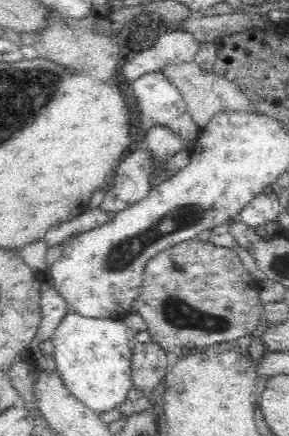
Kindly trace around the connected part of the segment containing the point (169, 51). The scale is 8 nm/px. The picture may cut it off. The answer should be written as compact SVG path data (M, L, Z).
M175 29L166 31L158 37L153 46L145 47L124 59L123 75L127 81L133 82L145 73L159 72L167 66L193 62L200 44L189 32Z

